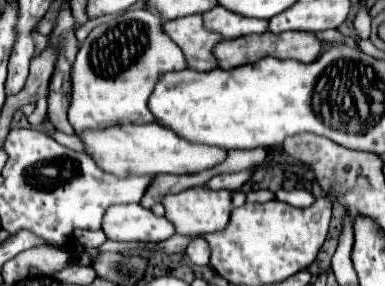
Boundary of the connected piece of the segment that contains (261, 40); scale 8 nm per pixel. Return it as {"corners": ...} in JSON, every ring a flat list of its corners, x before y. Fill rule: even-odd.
{"corners":[[283,32,283,34,249,34,249,36,241,36,235,40,221,40,219,44,215,44,215,56,219,56,219,68,235,68,235,66,243,66,243,64,251,64,257,62,265,56,273,56,273,58,293,58,299,62,313,62,321,52,321,42,315,38,315,34,311,32]]}

